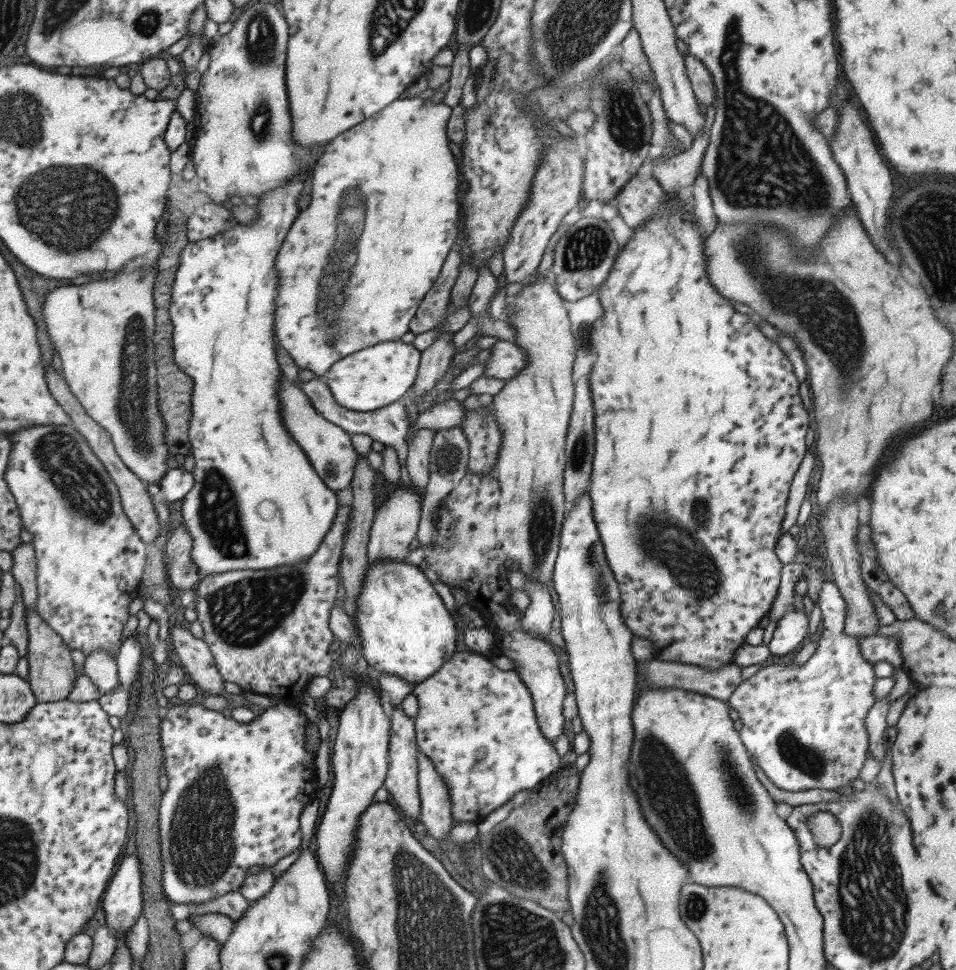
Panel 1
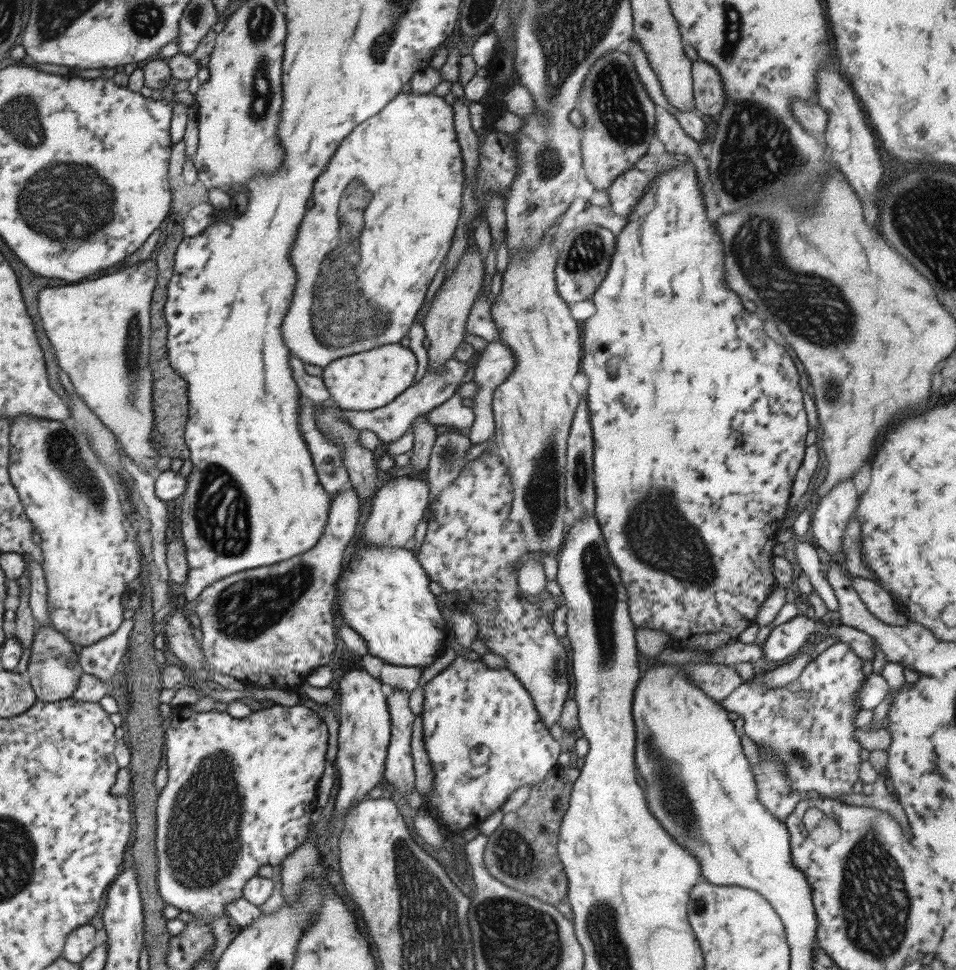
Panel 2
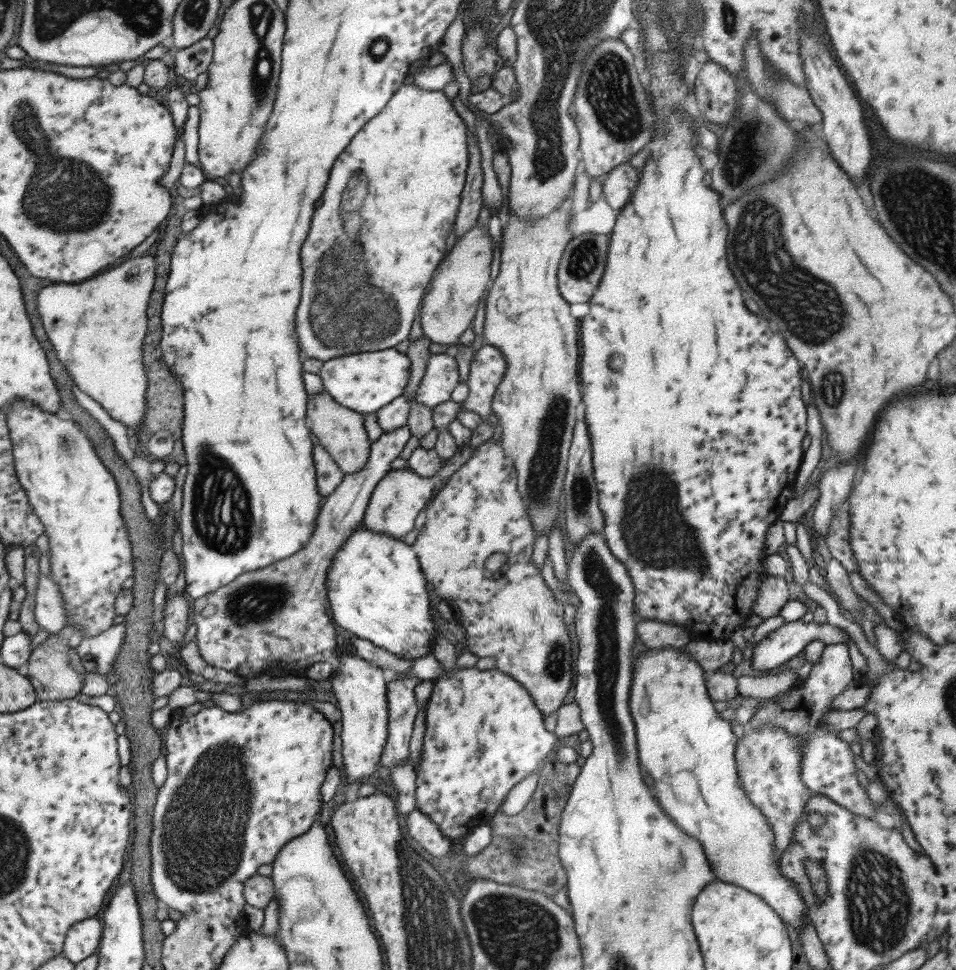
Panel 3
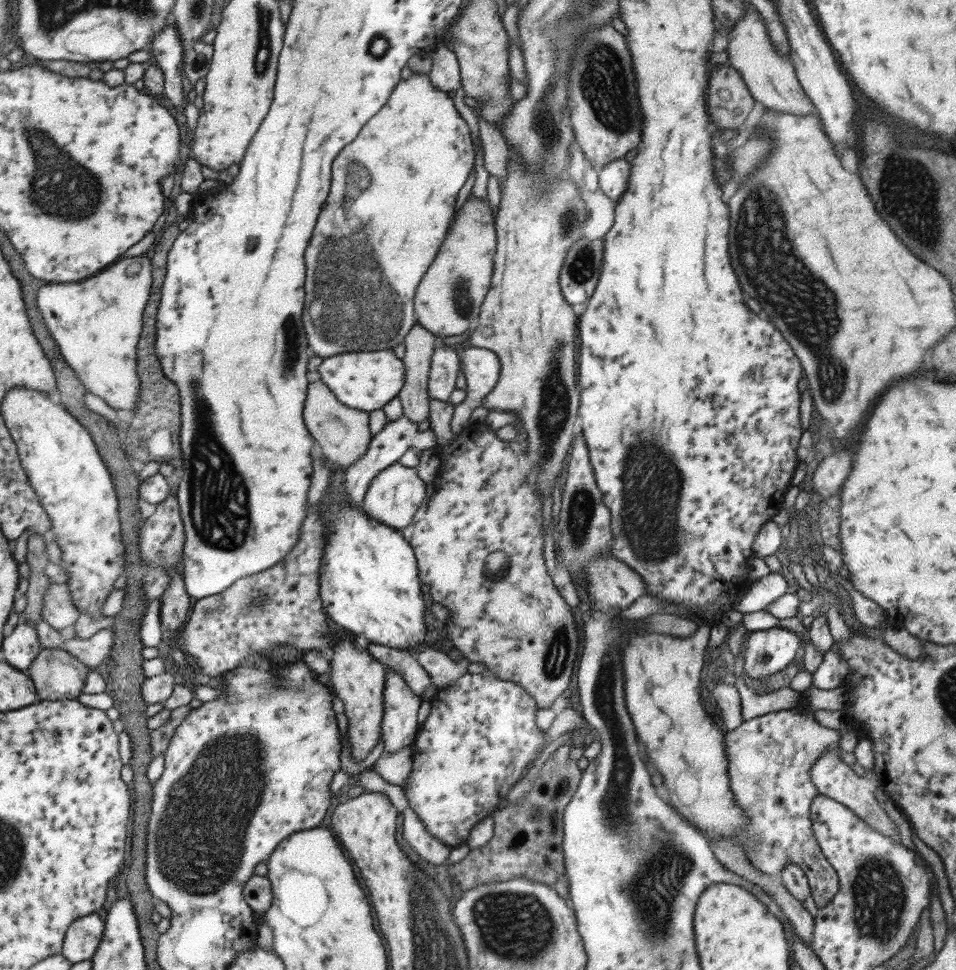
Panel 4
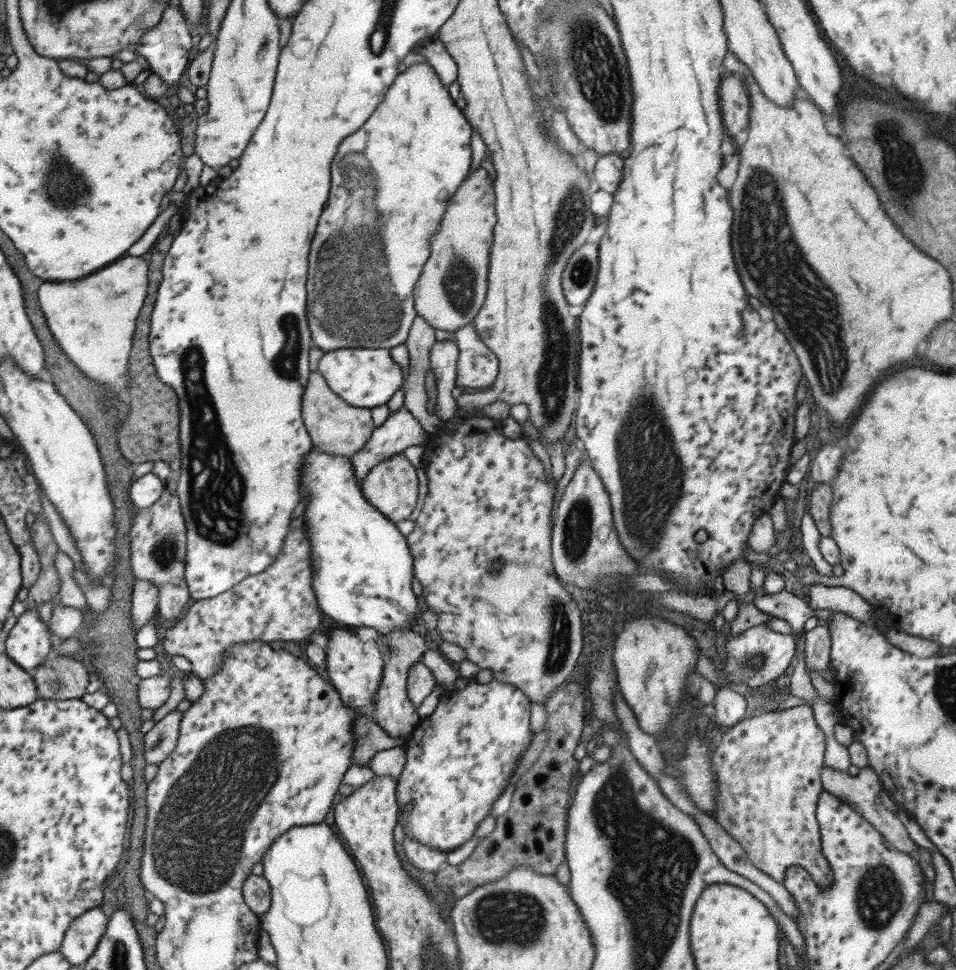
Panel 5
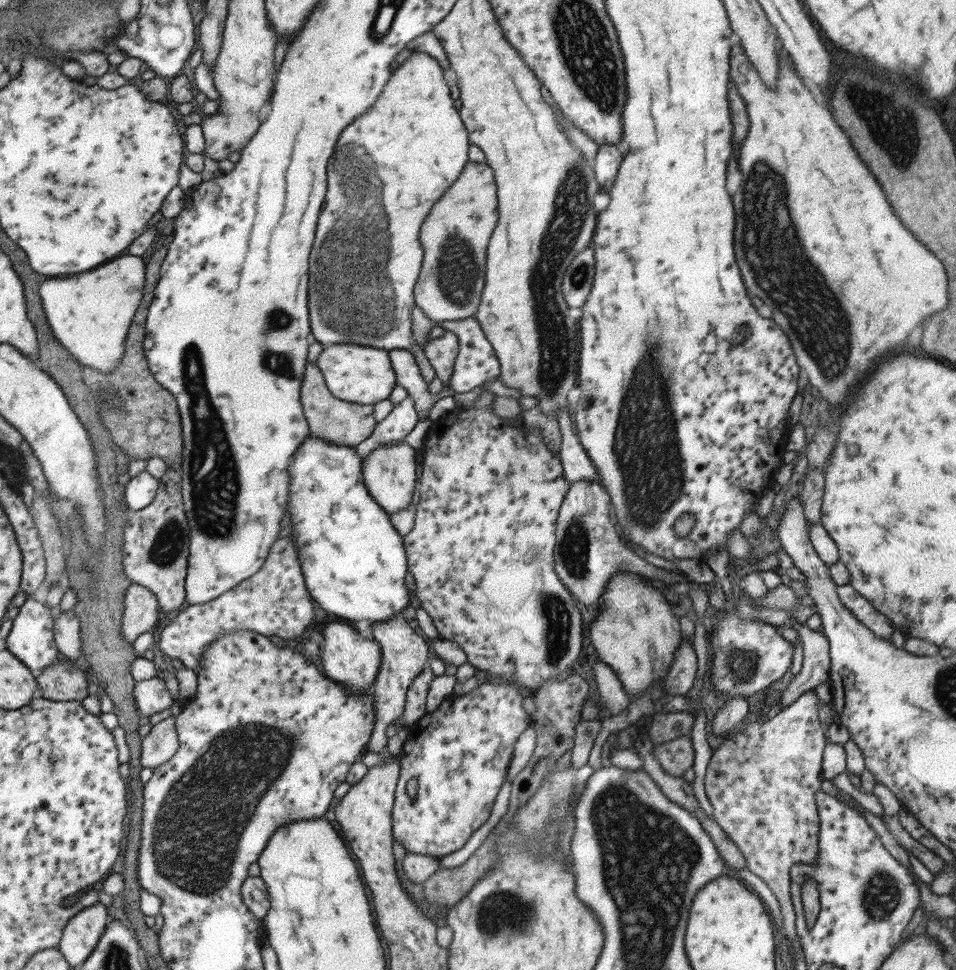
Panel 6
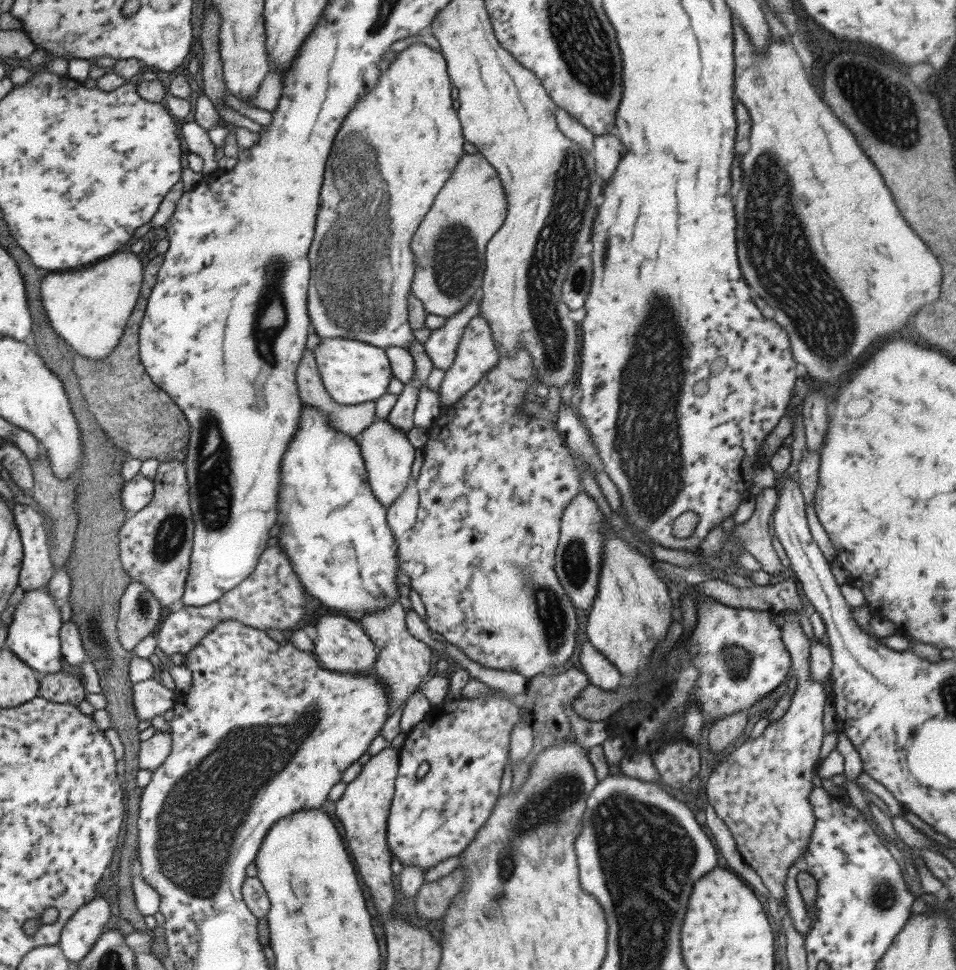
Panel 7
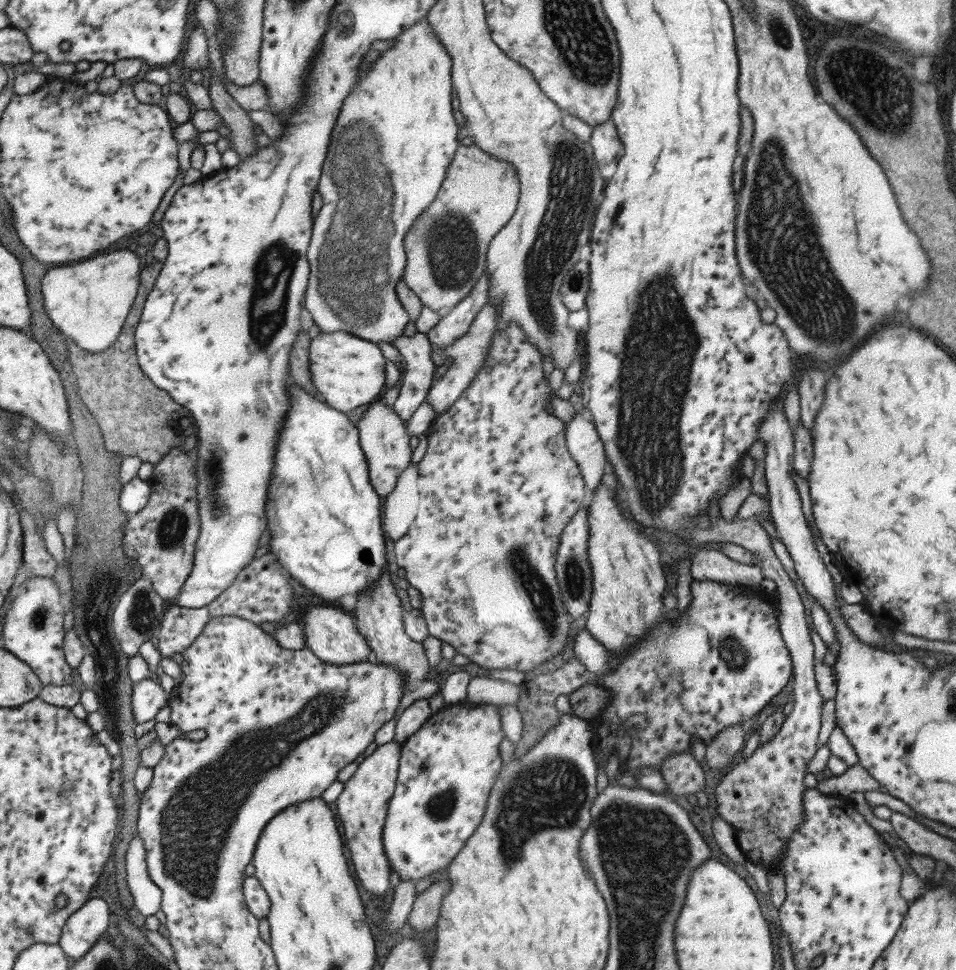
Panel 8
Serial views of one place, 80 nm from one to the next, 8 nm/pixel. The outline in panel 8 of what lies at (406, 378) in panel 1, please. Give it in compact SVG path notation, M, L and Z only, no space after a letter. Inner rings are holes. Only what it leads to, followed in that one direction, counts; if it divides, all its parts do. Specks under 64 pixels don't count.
M345 331L323 332L310 341L308 369L315 390L331 408L345 413L368 404L383 390L385 358L376 344Z

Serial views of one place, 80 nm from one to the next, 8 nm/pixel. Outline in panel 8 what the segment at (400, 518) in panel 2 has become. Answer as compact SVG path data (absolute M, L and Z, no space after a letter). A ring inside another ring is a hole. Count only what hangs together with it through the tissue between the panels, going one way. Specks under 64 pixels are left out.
M381 394L372 399L356 422L358 443L367 461L368 478L378 496L386 497L397 482L399 473L409 464L409 436L395 411L381 402Z

